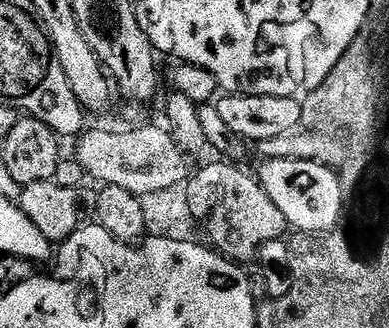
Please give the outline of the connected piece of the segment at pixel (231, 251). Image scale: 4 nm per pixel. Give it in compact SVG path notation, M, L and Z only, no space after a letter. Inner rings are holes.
M223 163L227 165L207 165L204 169L194 170L193 176L186 182L189 197L189 211L192 220L201 225L207 237L227 257L235 261L255 261L257 254L263 246L271 241L279 241L283 232L288 232L289 226L285 215L281 213L281 207L265 195L258 178L246 173L245 168L235 163Z

